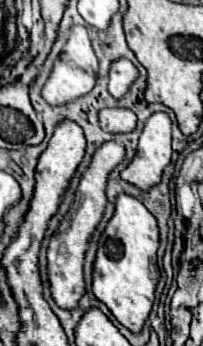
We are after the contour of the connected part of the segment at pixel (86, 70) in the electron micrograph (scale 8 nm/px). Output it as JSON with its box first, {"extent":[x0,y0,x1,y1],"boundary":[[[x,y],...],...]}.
{"extent":[41,25,99,105],"boundary":[[[73,25],[71,31],[69,31],[69,39],[67,39],[67,43],[63,47],[63,53],[55,61],[49,79],[41,89],[41,97],[49,105],[63,105],[63,103],[75,101],[77,97],[87,95],[95,85],[97,69],[99,69],[99,65],[97,65],[97,57],[93,53],[93,49],[91,49],[91,41],[89,41],[87,29],[81,27],[81,25]]]}

